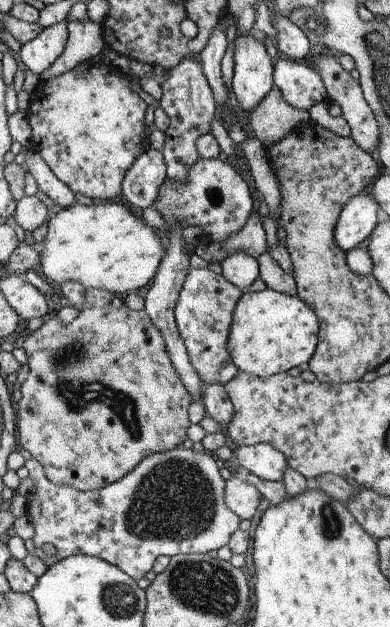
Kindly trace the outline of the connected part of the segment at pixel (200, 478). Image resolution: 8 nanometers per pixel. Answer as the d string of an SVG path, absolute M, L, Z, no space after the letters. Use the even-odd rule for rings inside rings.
M177 446L145 457L118 481L89 492L50 483L42 466L34 458L26 460L23 466L28 471L27 478L34 483L34 489L27 499L26 513L34 529L34 557L41 559L47 567L76 554L99 557L136 581L150 571L154 559L160 555L172 557L178 554L215 554L217 549L227 545L232 533L243 523L224 503L225 481L214 460L209 453L194 453L190 448ZM47 543L54 547L53 555L43 552L43 546Z

